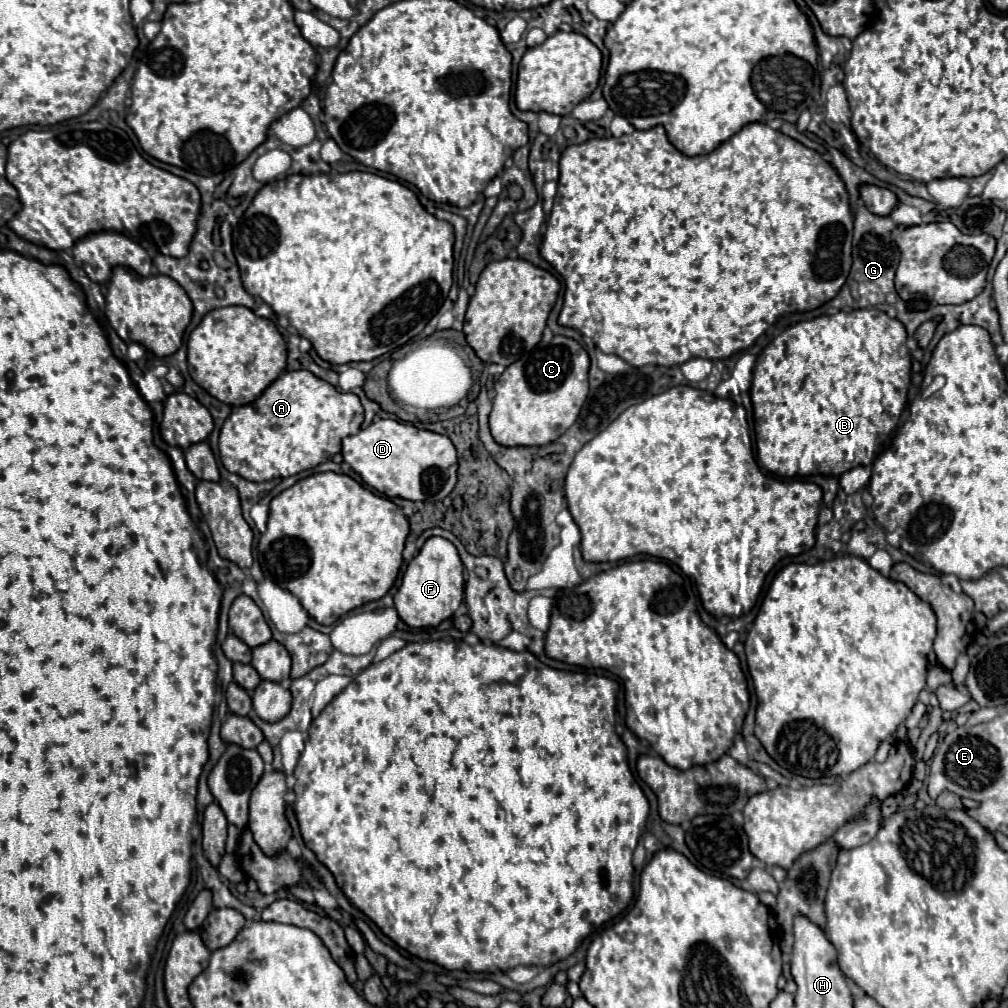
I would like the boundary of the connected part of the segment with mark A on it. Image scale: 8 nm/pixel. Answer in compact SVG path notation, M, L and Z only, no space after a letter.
M287 371L251 405L237 407L225 421L219 435L219 459L223 467L247 481L271 481L297 475L313 469L333 455L341 453L341 441L347 435L355 435L363 423L363 405L355 393L339 393L327 381L315 377L309 371Z

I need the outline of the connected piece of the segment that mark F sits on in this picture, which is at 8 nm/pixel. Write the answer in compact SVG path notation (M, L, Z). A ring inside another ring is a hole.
M443 537L427 539L419 555L407 565L401 579L401 587L395 595L395 609L399 617L413 629L437 627L445 619L453 617L453 613L463 603L463 595L465 595L463 571L465 567L459 559L457 547L451 541Z

